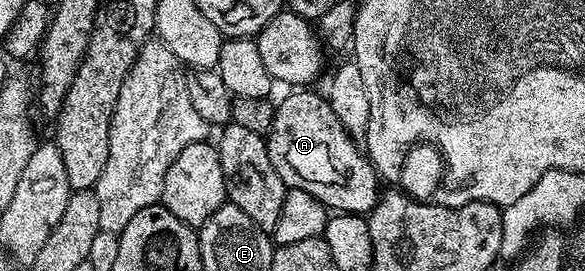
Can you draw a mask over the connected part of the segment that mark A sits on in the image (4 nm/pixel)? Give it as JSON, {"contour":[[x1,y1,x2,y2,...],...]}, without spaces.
{"contour":[[289,91,285,98,276,102,271,119,271,131,265,137,267,155,271,155,271,164,279,174,279,179,289,189,302,189,307,195,315,195,324,203,326,209,338,213,356,213,367,215,377,206,379,174,372,161,363,152,362,146,339,123,335,111,331,111,328,96,313,91]]}

